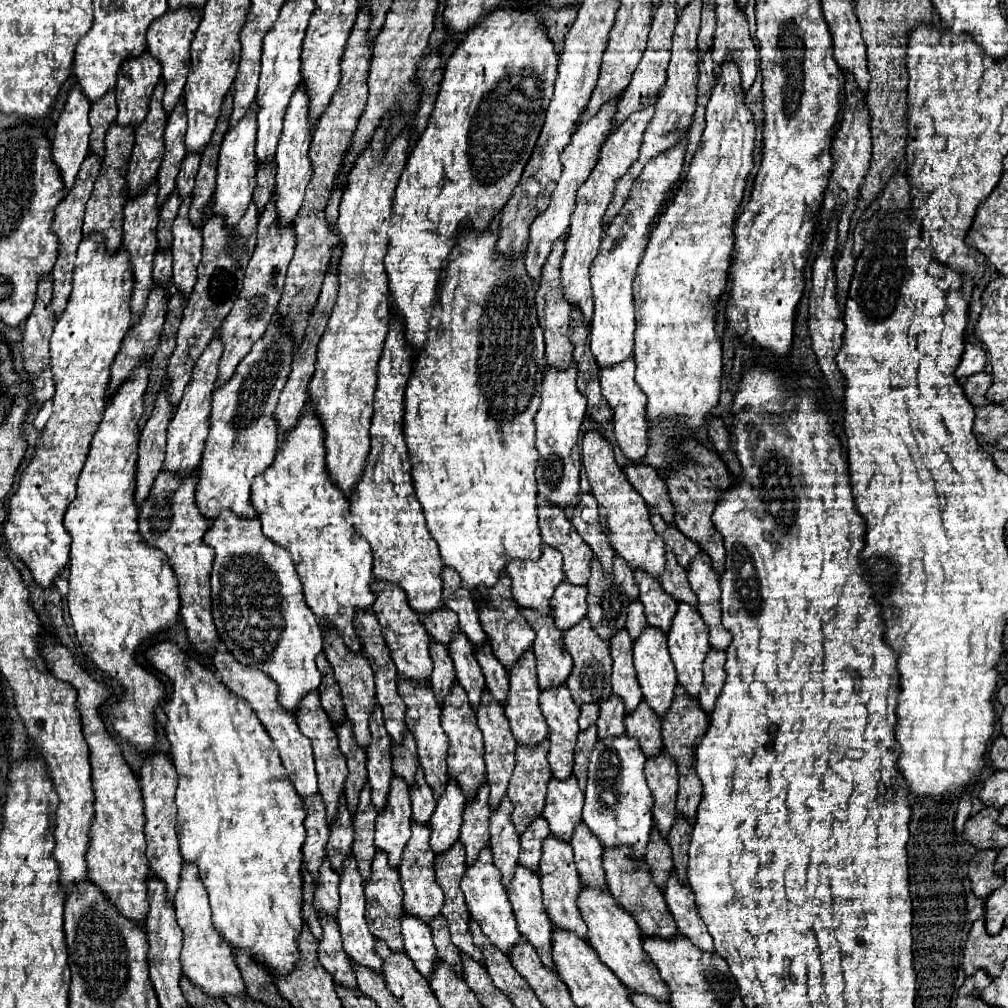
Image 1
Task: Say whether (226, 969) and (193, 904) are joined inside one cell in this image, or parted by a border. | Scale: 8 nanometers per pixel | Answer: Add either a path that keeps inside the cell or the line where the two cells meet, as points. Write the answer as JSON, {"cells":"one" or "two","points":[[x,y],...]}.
{"cells":"one","points":[[213,962],[204,944]]}

